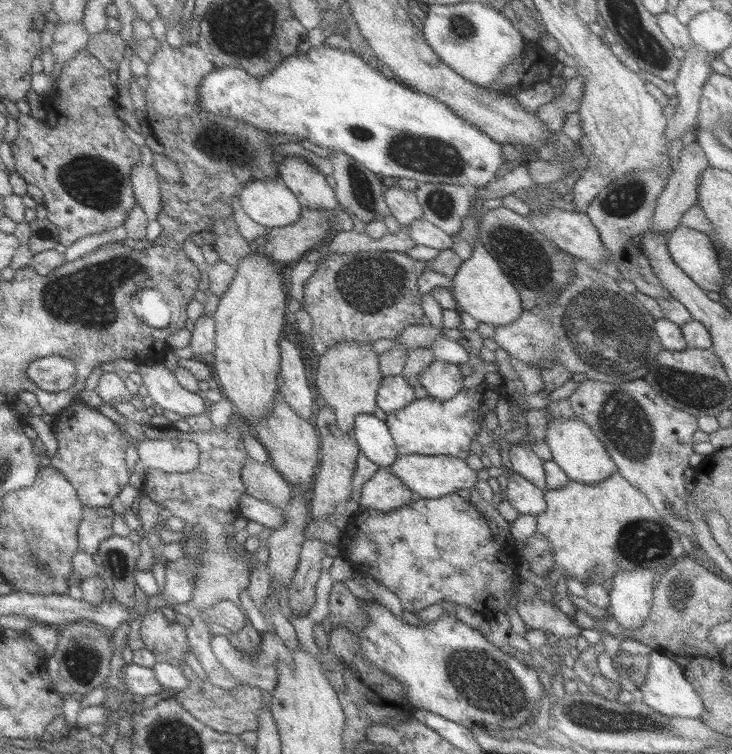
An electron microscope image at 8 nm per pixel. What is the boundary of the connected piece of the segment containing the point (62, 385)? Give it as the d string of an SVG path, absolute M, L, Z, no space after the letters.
M55 355L33 360L28 365L25 375L46 396L54 392L67 391L77 379L75 364Z

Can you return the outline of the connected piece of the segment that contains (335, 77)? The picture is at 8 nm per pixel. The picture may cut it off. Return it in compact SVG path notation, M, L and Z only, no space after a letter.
M325 43L311 46L308 52L289 56L272 72L260 78L250 76L241 68L216 69L200 82L198 96L199 105L209 114L235 118L269 134L306 138L329 151L342 151L386 182L412 178L419 184L442 183L470 189L482 188L512 165L502 153L502 144L486 136L474 124L456 116L448 105L427 93L410 89L396 79L384 77L345 46L332 48Z

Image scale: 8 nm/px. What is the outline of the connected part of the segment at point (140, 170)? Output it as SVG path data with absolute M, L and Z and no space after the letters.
M139 162L132 169L131 183L134 199L146 214L147 220L156 221L162 209L159 175L153 167Z

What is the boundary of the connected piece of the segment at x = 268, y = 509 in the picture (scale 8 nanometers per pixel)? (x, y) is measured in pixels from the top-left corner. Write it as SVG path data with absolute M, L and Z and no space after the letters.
M246 493L239 498L239 509L240 515L247 521L258 522L272 530L280 526L285 519L285 510L280 510Z

